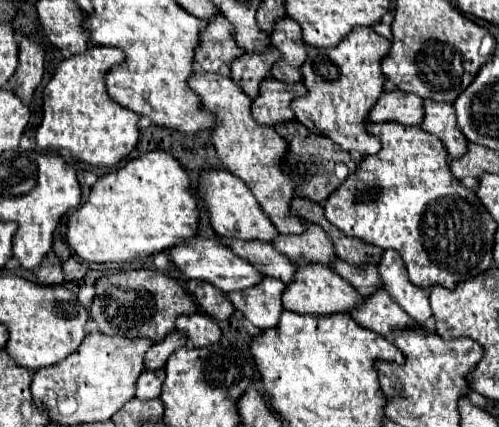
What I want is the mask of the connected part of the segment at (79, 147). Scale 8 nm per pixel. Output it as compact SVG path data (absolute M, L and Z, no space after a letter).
M91 45L81 55L63 59L43 91L43 119L35 139L41 149L69 149L73 157L95 167L113 167L131 153L137 145L139 115L115 103L105 89L103 75L109 67L123 61L123 51L117 47Z

